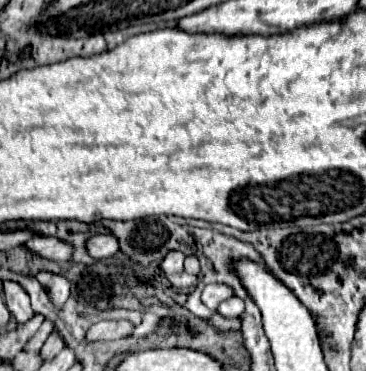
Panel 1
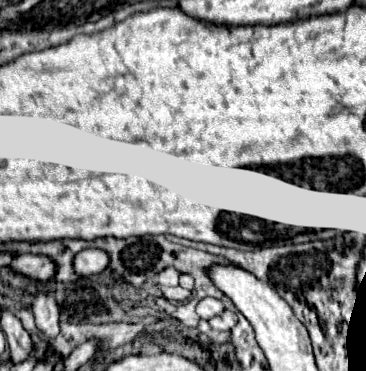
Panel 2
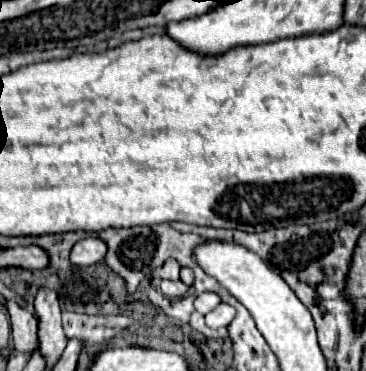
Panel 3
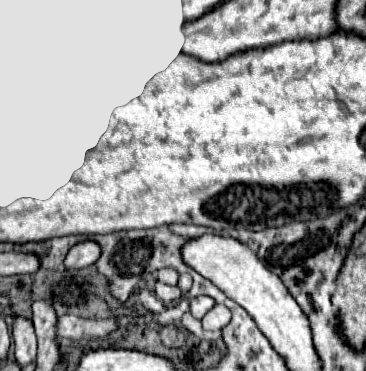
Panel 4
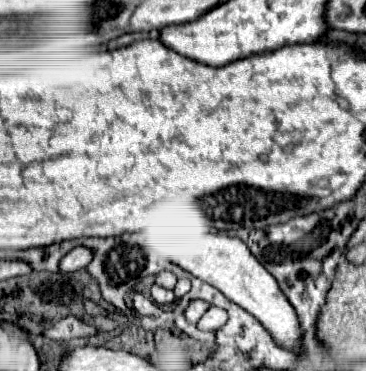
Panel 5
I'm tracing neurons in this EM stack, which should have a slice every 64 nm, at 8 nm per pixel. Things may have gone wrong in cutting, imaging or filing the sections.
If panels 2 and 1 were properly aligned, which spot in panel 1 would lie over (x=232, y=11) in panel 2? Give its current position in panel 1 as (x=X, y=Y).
(x=227, y=28)

